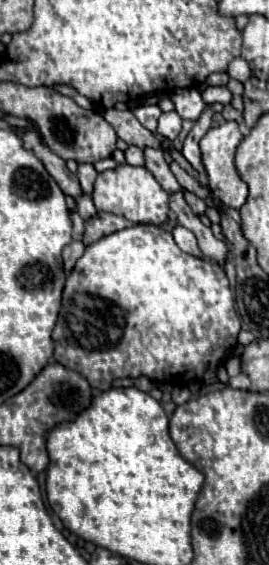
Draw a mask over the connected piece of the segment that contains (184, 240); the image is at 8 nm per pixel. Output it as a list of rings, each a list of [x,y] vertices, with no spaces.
[[[176,225],[176,227],[174,227],[174,231],[172,231],[172,235],[176,235],[176,243],[178,243],[178,247],[180,247],[184,253],[188,253],[188,255],[196,255],[198,259],[200,259],[200,257],[204,257],[192,231],[188,231],[188,229],[184,229],[184,227]]]

